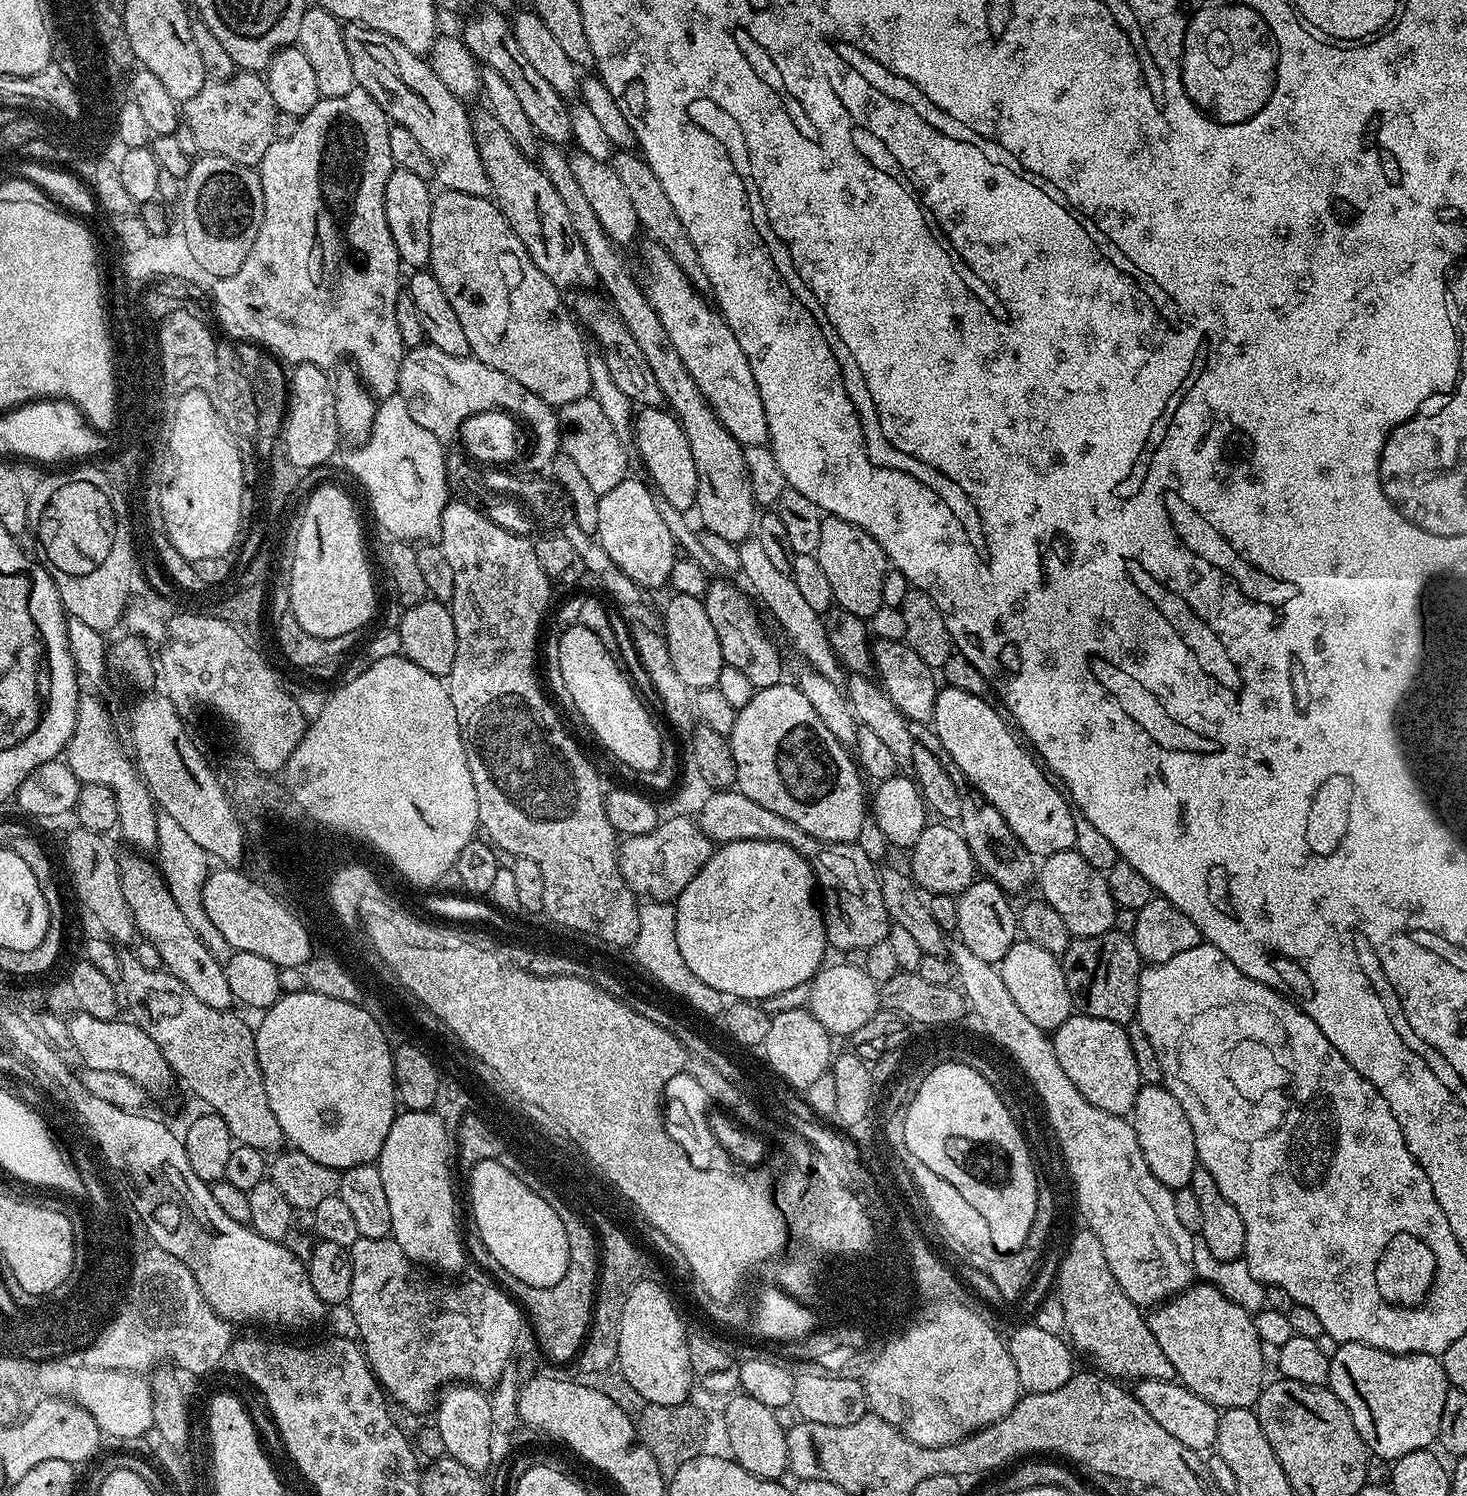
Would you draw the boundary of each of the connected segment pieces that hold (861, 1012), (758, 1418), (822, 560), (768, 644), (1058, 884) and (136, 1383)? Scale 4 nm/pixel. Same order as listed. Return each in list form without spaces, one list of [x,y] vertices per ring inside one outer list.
[[[843,962],[830,964],[821,967],[812,977],[807,1009],[814,1014],[814,1018],[818,1018],[818,1022],[822,1022],[822,1026],[826,1026],[833,1038],[850,1038],[862,1030],[862,1026],[866,1026],[866,1022],[870,1022],[876,1012],[881,1011],[880,985],[870,978],[870,974],[856,966],[848,966]]]
[[[733,1394],[728,1397],[725,1418],[734,1460],[742,1466],[742,1470],[763,1480],[780,1480],[783,1472],[789,1471],[786,1446],[788,1434],[785,1425],[780,1425],[776,1416],[779,1415],[770,1406],[762,1406],[762,1402],[753,1396]]]
[[[825,515],[814,560],[820,563],[823,583],[830,586],[833,601],[839,607],[841,604],[845,613],[871,618],[883,606],[882,584],[890,567],[888,556],[866,530],[854,526],[854,522]]]
[[[713,579],[707,585],[702,599],[706,614],[710,614],[710,623],[714,625],[714,634],[718,634],[718,646],[722,646],[724,663],[746,674],[746,678],[750,678],[756,689],[781,683],[783,676],[780,675],[784,672],[784,664],[780,661],[780,652],[776,649],[775,642],[768,637],[768,632],[756,613],[757,605],[752,605],[728,580]]]
[[[1074,850],[1043,857],[1038,868],[1038,888],[1039,884],[1039,895],[1054,906],[1054,910],[1058,910],[1073,937],[1106,934],[1115,929],[1117,907],[1110,894],[1107,875],[1094,870],[1094,866],[1090,866],[1090,862],[1086,862],[1086,858]]]
[[[61,1358],[57,1361],[54,1360],[45,1360],[43,1363],[39,1365],[40,1368],[36,1372],[36,1384],[38,1387],[41,1388],[43,1395],[47,1396],[55,1396],[55,1397],[64,1397],[65,1400],[70,1400],[73,1403],[77,1404],[77,1406],[85,1408],[94,1418],[95,1422],[97,1423],[98,1427],[101,1430],[101,1433],[105,1437],[113,1436],[116,1440],[136,1440],[139,1436],[144,1436],[147,1432],[151,1433],[153,1431],[152,1426],[152,1386],[151,1383],[141,1373],[139,1372],[123,1372],[122,1370],[98,1370],[97,1368],[89,1368],[87,1366],[79,1366],[80,1368],[75,1368],[74,1365],[68,1364],[72,1363],[69,1362],[67,1359]]]

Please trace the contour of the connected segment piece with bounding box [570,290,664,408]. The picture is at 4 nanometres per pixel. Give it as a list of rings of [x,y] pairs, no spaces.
[[[588,290],[577,291],[573,295],[576,297],[570,300],[570,308],[575,319],[586,329],[587,335],[591,339],[593,336],[600,343],[599,351],[606,362],[606,370],[610,370],[610,378],[614,378],[614,386],[618,386],[618,390],[622,390],[622,394],[626,394],[626,398],[630,398],[633,405],[640,408],[661,407],[664,404],[662,389],[658,387],[658,381],[650,371],[638,342],[634,342],[634,334],[626,330],[626,322],[622,322],[620,315],[603,295],[600,297],[591,296],[592,294]]]

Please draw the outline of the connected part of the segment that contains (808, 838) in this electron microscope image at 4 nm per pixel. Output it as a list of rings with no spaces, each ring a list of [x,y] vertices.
[[[716,790],[702,807],[698,815],[700,828],[717,845],[729,844],[735,840],[780,840],[802,854],[816,875],[816,883],[822,893],[824,929],[828,943],[837,953],[851,949],[869,948],[887,940],[890,921],[888,911],[882,902],[880,874],[877,865],[872,865],[868,852],[855,844],[825,844],[815,840],[806,830],[794,826],[790,818],[758,806],[751,798],[746,798],[739,790]]]

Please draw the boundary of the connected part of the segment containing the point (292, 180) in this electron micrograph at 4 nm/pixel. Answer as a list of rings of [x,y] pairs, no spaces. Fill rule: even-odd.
[[[359,86],[352,88],[350,94],[342,94],[338,98],[323,97],[308,111],[305,116],[295,121],[296,129],[292,136],[277,138],[266,150],[262,162],[258,166],[262,194],[264,195],[264,217],[258,230],[258,238],[242,262],[242,270],[238,274],[230,274],[226,278],[216,280],[212,288],[212,304],[216,307],[216,316],[225,328],[227,335],[236,342],[251,342],[275,356],[277,360],[288,366],[297,364],[313,364],[325,370],[332,370],[341,362],[351,362],[365,388],[377,398],[392,398],[397,395],[398,370],[404,361],[405,346],[398,335],[398,321],[394,318],[394,306],[402,295],[402,265],[398,246],[394,246],[394,238],[390,238],[390,226],[386,226],[386,182],[394,167],[390,158],[390,121],[387,114],[370,98],[370,94]]]

